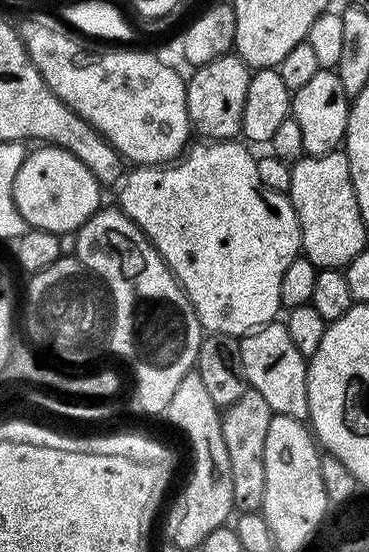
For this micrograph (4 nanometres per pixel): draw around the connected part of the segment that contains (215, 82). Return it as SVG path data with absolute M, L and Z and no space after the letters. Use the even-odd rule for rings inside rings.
M229 54L199 65L193 72L196 73L192 77L189 75L184 85L191 131L208 142L235 141L241 135L242 110L252 77L248 65L239 56Z

